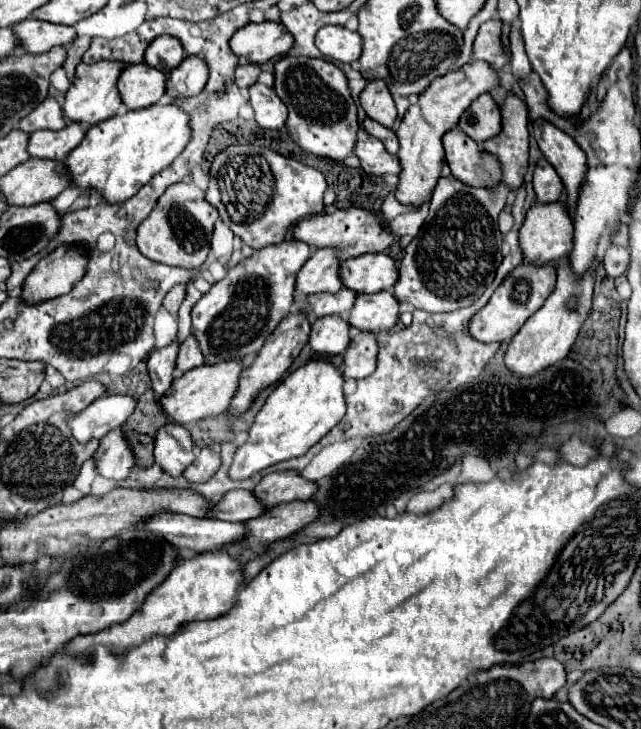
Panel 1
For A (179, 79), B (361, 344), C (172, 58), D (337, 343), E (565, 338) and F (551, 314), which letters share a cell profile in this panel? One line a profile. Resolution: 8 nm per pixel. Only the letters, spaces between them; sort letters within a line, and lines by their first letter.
A
B
C
D
E F

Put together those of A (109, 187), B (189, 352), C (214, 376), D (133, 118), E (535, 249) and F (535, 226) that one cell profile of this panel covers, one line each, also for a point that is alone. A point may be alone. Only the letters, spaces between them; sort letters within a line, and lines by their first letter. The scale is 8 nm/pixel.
A D
B
C
E F

